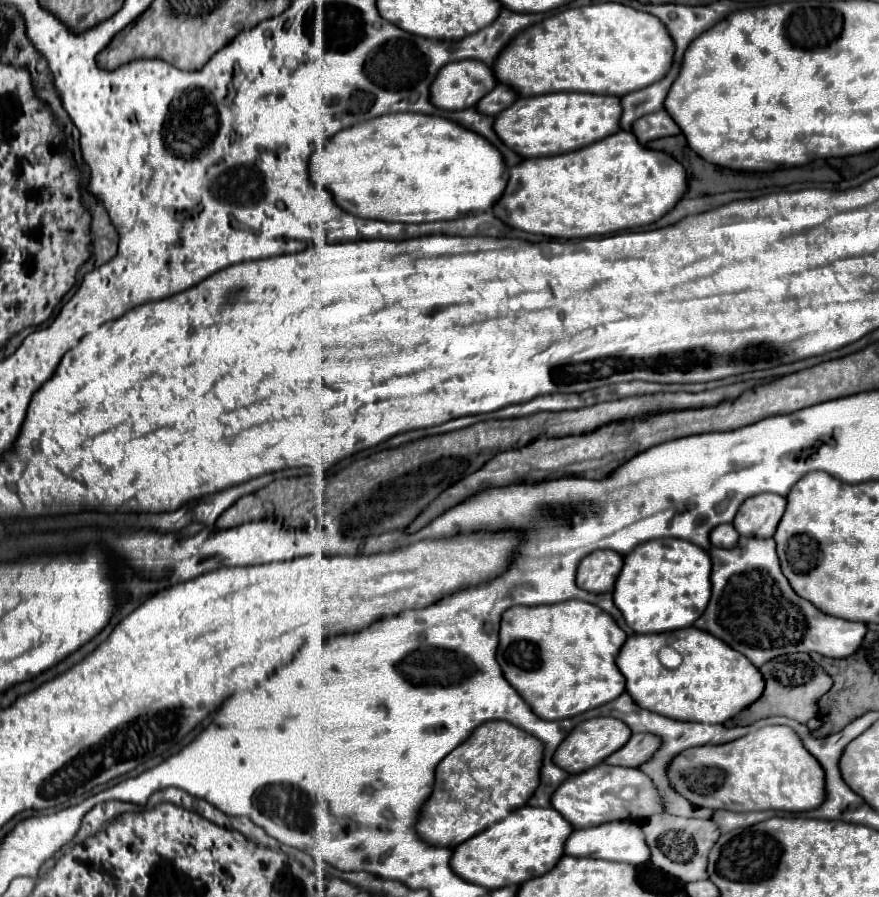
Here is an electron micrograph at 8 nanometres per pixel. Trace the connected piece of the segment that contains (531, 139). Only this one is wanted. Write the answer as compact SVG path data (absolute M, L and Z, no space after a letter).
M549 93L519 97L511 107L495 117L493 129L499 139L519 157L547 157L587 147L619 131L619 97L593 93Z

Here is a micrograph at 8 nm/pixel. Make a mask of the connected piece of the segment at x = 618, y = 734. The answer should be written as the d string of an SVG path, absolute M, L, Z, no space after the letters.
M595 717L595 719L581 721L557 747L557 751L553 755L553 763L557 767L561 767L563 771L567 771L569 775L587 771L587 769L595 767L597 763L601 763L605 757L609 757L613 751L617 751L617 747L621 747L621 743L625 743L625 739L629 739L629 735L631 735L629 727L615 717Z

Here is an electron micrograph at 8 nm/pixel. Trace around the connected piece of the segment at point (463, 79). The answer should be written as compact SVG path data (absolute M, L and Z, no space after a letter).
M465 59L461 63L447 63L431 83L429 101L447 111L475 107L477 101L495 87L495 77L485 63Z

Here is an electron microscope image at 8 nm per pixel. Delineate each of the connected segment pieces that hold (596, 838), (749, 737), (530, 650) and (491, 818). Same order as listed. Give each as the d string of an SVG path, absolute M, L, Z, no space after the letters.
M611 821L611 823L601 823L597 827L575 829L565 841L565 855L623 861L629 865L643 865L649 861L649 849L645 847L645 837L641 835L639 825L633 821Z
M771 725L747 733L723 745L691 747L675 755L667 765L673 789L695 807L727 811L809 811L825 797L823 771L817 759L805 751L791 727Z
M569 599L563 603L535 607L515 605L509 607L501 619L497 661L503 669L505 679L523 695L531 709L541 719L557 721L601 707L617 699L617 695L625 691L625 679L615 665L617 651L623 647L625 639L627 639L625 631L615 623L615 619L609 613L581 599Z
M489 721L479 725L459 747L455 747L439 765L435 773L435 785L429 799L423 803L415 823L415 831L421 839L439 847L457 847L469 837L481 833L491 823L501 821L509 811L527 805L529 795L537 789L537 767L541 767L543 743L527 731L505 721Z

